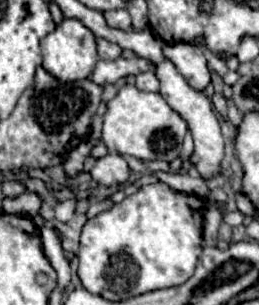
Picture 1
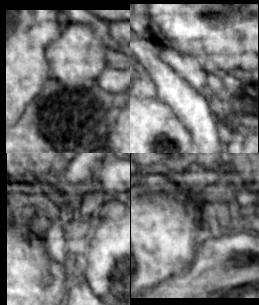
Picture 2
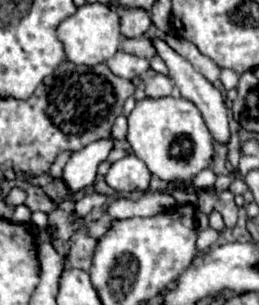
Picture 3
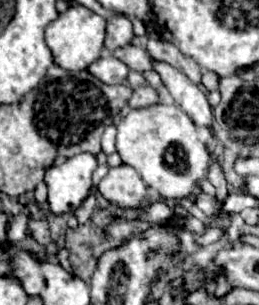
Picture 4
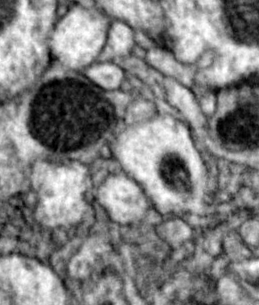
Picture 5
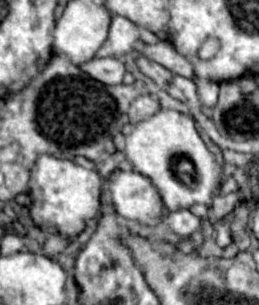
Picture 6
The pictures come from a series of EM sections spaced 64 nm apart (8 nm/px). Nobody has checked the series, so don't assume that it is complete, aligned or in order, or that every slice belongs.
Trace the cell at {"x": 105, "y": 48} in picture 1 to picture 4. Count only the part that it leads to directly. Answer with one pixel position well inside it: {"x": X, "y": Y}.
{"x": 136, "y": 59}

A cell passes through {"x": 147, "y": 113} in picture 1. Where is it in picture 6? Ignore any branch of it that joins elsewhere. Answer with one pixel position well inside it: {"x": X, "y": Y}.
{"x": 157, "y": 148}

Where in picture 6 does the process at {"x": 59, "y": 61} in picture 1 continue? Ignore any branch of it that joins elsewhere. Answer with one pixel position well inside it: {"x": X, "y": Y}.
{"x": 85, "y": 25}

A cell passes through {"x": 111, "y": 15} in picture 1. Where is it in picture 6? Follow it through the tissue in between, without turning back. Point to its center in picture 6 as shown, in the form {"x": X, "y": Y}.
{"x": 125, "y": 38}

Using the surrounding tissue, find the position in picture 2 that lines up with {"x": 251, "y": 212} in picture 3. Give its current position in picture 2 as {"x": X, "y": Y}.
{"x": 244, "y": 203}

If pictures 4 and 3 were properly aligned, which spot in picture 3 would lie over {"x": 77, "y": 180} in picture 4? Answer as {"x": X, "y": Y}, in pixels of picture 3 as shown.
{"x": 87, "y": 172}

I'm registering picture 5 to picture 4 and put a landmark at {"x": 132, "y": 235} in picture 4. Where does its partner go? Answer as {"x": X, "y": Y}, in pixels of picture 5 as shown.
{"x": 124, "y": 241}

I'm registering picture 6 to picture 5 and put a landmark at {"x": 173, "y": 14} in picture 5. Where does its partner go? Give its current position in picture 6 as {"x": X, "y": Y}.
{"x": 172, "y": 6}

